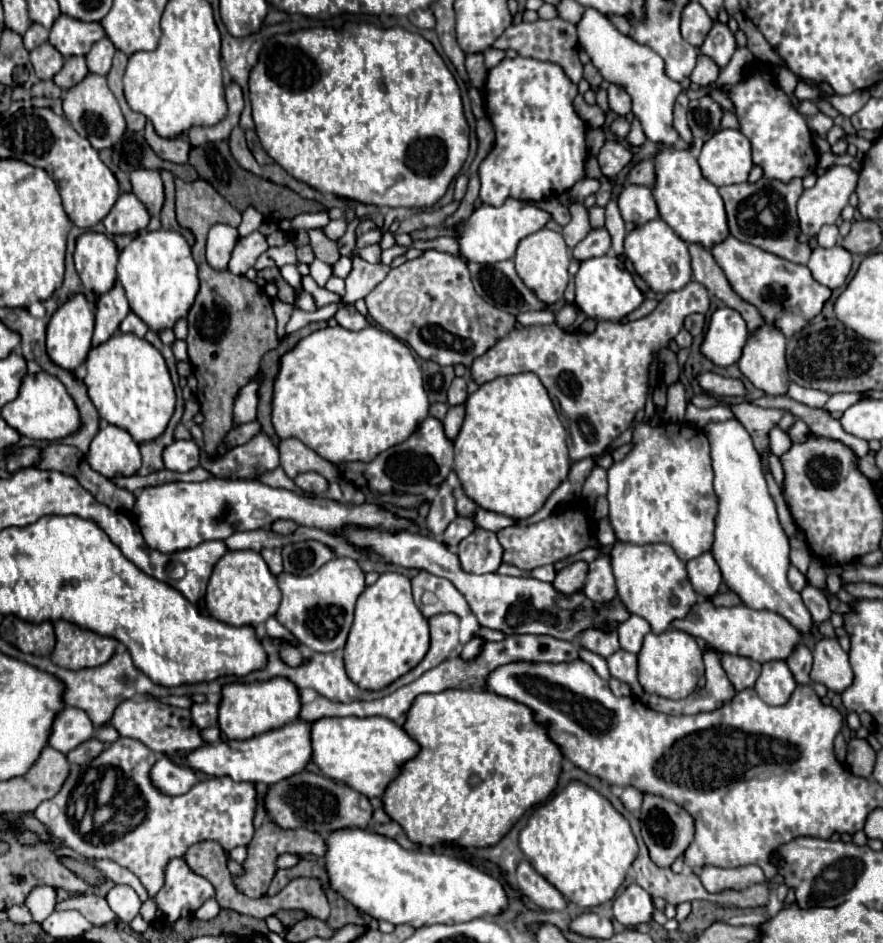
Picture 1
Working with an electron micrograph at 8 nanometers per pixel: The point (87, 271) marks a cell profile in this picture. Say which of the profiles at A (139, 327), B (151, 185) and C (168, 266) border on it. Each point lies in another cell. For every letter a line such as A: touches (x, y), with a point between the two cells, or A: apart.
A: apart
B: apart
C: touches (115, 267)

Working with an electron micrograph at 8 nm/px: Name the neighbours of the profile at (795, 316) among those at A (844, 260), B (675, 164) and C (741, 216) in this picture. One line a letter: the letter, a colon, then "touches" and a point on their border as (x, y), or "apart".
A: touches (815, 278)
B: touches (720, 242)
C: touches (767, 251)

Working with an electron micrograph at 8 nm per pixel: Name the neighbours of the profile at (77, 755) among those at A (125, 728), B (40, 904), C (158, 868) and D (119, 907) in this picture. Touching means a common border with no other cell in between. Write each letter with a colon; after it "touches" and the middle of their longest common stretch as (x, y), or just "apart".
A: apart
B: apart
C: touches (90, 760)
D: apart

